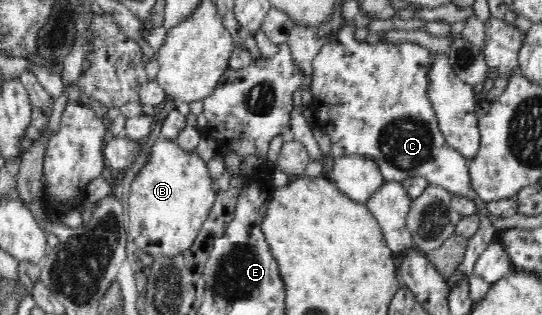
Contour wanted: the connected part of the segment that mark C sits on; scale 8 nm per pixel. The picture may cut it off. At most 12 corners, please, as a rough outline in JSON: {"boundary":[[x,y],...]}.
{"boundary":[[351,20],[311,64],[334,158],[471,197],[479,227],[449,291],[497,230],[427,96],[433,55],[370,44]]}

